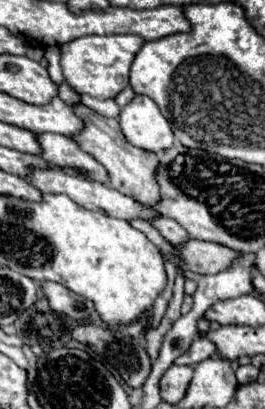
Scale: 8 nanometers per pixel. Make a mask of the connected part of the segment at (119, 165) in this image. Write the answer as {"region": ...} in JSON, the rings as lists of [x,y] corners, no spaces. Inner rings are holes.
{"region":[[[83,104],[75,106],[73,110],[77,112],[77,116],[81,116],[81,120],[85,120],[85,132],[81,132],[81,136],[75,136],[75,142],[107,168],[111,186],[119,192],[125,192],[127,196],[133,196],[135,200],[141,200],[141,204],[157,204],[161,200],[159,184],[155,178],[159,168],[157,154],[131,146],[127,140],[123,142],[123,132],[119,128],[117,118],[105,118]]]}

